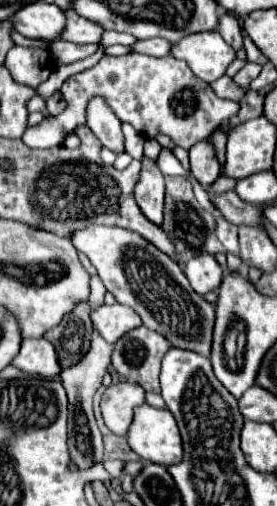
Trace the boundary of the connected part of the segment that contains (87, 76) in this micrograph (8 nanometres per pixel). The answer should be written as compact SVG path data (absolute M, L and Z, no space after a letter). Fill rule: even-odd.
M130 52L126 56L102 56L96 66L70 76L62 84L60 92L64 94L68 108L58 116L44 118L38 126L28 128L22 136L28 146L62 146L64 132L72 132L78 124L86 125L86 106L94 94L104 96L114 108L116 116L122 122L134 126L140 136L154 140L158 134L166 134L174 140L176 146L182 146L184 150L192 148L196 142L206 140L218 128L218 124L226 124L240 110L238 102L216 96L210 84L196 78L184 60L174 56L154 58L138 52ZM30 130L34 130L34 138L30 138Z

